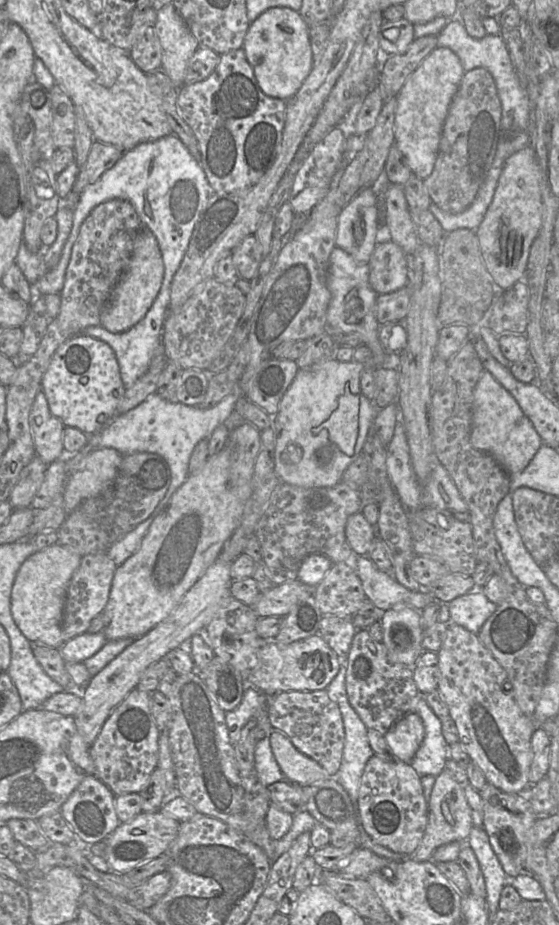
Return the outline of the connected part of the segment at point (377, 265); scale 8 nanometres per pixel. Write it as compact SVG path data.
M391 240L376 244L368 266L369 284L377 294L392 293L408 284L408 256Z

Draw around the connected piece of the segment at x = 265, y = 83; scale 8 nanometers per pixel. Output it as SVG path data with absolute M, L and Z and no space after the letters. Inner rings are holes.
M287 7L269 8L250 23L242 48L265 95L287 101L309 75L313 65L309 28L299 11Z

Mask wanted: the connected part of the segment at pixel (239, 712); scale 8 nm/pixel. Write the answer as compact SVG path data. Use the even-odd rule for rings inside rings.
M245 684L243 698L239 706L225 713L229 737L233 745L238 742L242 728L251 719L256 719L258 725L265 730L266 738L270 736L274 730L268 718L270 698L255 687Z

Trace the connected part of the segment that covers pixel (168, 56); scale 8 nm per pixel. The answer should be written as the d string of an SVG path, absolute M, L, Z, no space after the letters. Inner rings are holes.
M172 3L158 11L153 28L161 46L161 70L181 87L187 63L199 44Z

